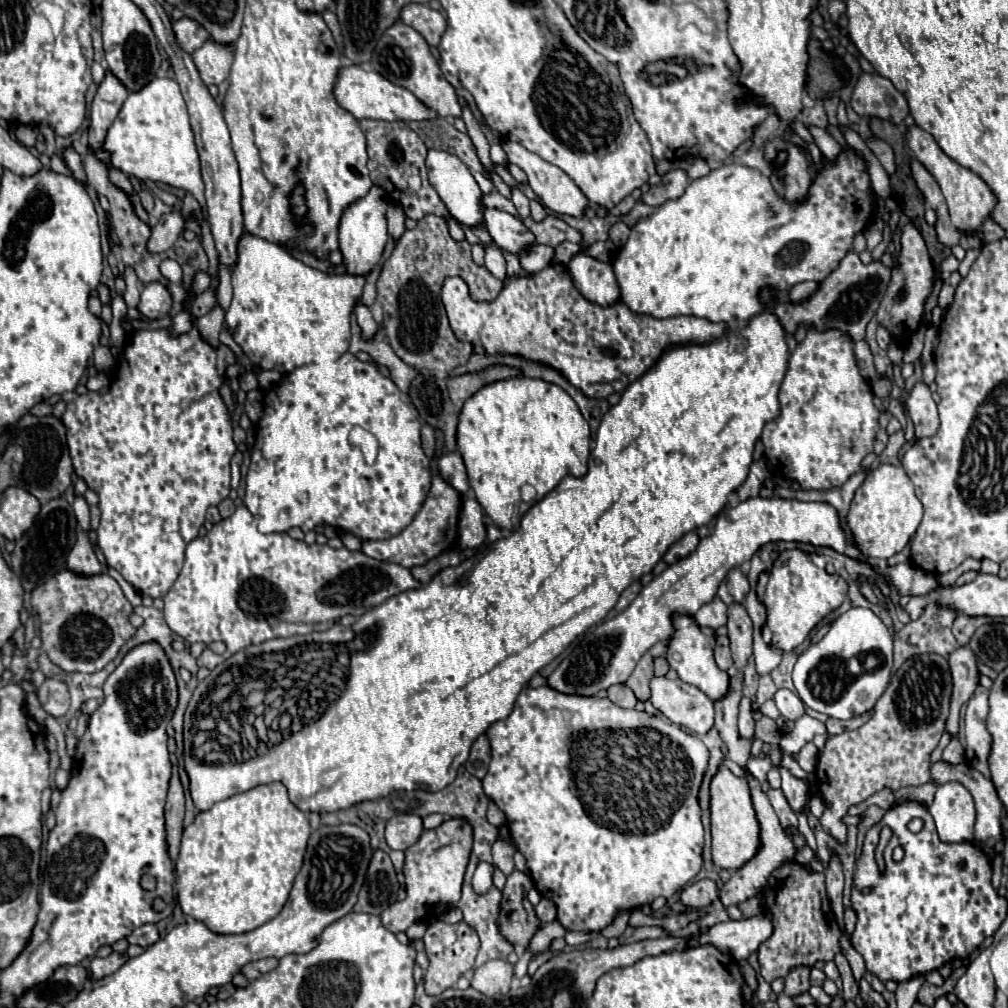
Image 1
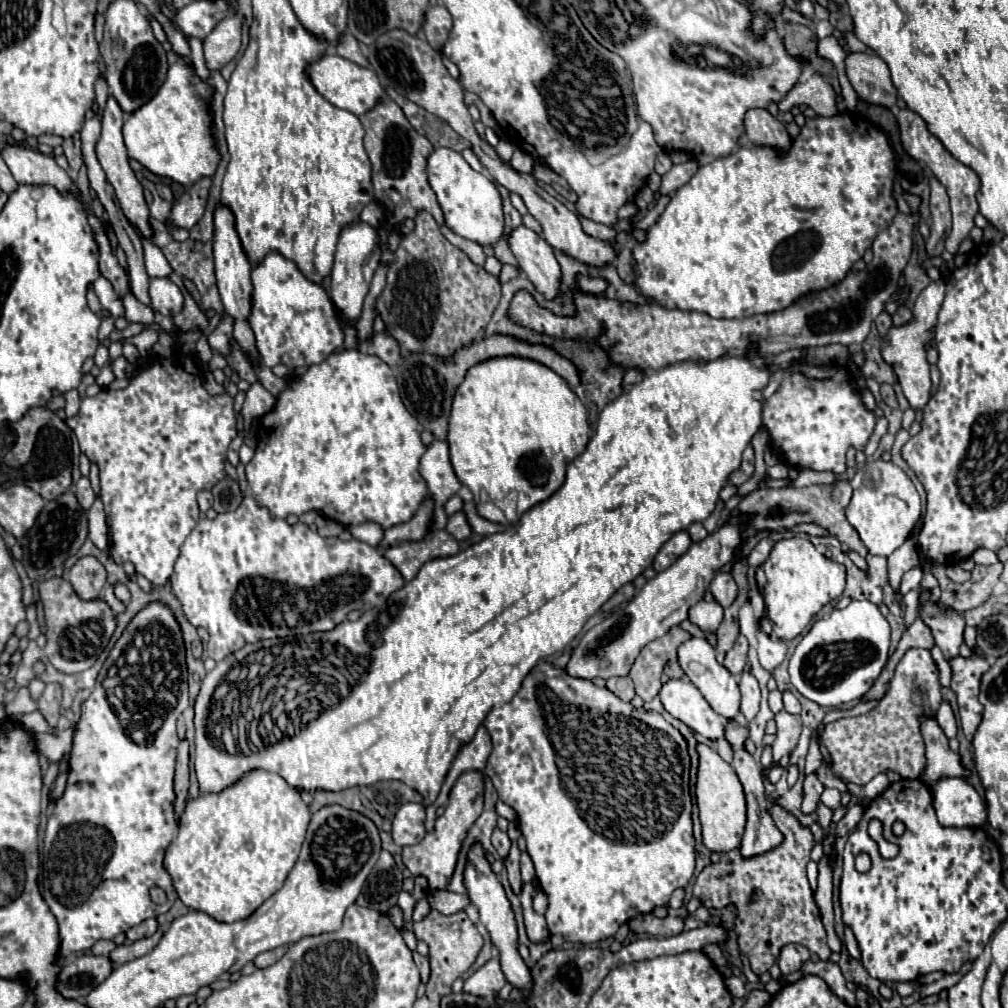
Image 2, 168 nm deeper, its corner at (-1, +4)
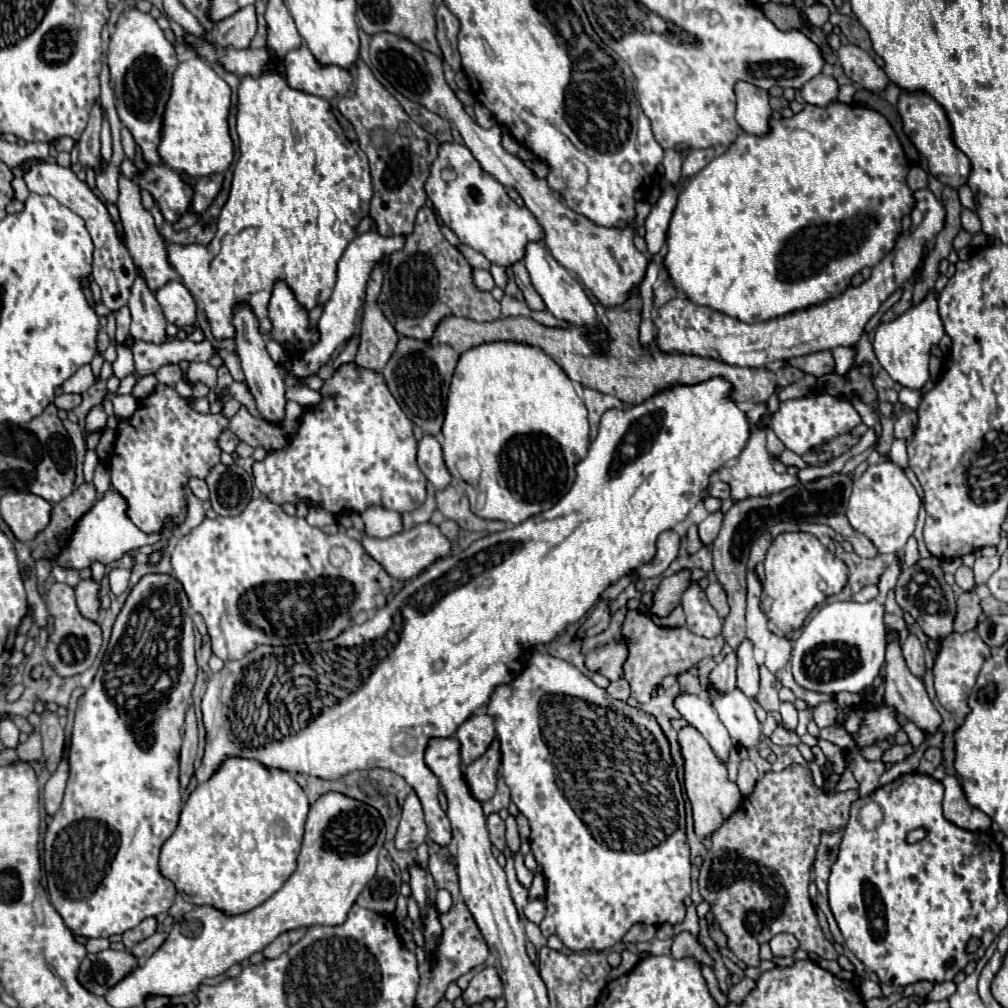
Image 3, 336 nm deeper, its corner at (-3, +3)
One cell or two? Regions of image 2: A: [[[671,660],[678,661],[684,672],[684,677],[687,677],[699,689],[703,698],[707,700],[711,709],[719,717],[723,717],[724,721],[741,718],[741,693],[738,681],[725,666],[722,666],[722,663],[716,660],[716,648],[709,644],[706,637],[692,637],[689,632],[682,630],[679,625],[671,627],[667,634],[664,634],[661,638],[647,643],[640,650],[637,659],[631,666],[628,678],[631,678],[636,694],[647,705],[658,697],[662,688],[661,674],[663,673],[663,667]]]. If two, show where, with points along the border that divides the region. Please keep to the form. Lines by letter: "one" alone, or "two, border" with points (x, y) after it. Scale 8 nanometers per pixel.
A: two, border (692, 637), (687, 639), (677, 649), (678, 660)

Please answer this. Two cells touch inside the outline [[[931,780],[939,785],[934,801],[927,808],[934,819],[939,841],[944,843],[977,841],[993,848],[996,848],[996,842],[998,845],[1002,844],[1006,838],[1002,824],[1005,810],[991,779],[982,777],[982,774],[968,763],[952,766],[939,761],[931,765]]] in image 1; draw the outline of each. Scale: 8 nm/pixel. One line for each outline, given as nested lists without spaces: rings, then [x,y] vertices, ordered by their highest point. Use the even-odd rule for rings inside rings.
[[[939,761],[937,764],[931,765],[931,780],[934,780],[939,785],[945,784],[945,782],[958,781],[966,786],[974,797],[977,814],[974,842],[982,842],[993,848],[996,848],[996,842],[998,842],[998,845],[1002,844],[1003,839],[1006,838],[1004,824],[1002,824],[1005,818],[1005,810],[991,779],[982,777],[982,774],[978,773],[978,770],[972,768],[968,763],[952,766],[951,764],[947,764],[947,762]]]
[[[958,781],[938,785],[934,801],[927,808],[939,841],[974,842],[977,814],[974,797],[966,786]]]

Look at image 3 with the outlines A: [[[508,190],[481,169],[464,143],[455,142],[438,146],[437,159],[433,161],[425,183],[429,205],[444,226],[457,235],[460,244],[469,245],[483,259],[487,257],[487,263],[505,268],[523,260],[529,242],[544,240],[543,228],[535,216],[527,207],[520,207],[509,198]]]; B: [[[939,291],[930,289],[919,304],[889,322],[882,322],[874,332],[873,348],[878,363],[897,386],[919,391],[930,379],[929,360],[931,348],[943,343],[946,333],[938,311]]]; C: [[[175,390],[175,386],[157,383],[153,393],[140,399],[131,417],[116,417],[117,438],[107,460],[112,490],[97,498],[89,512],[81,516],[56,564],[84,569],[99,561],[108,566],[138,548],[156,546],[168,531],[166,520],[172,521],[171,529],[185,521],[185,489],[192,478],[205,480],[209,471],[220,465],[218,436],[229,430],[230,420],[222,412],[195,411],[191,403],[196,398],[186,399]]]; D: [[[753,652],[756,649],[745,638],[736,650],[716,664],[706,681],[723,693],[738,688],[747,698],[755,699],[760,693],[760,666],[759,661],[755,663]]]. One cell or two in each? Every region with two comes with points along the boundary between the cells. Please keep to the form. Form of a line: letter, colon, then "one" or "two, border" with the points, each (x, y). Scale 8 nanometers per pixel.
A: one
B: one
C: two, border (112, 490), (125, 501), (126, 515), (140, 530), (147, 534), (161, 533), (163, 535)
D: two, border (736, 650), (736, 669), (736, 687)

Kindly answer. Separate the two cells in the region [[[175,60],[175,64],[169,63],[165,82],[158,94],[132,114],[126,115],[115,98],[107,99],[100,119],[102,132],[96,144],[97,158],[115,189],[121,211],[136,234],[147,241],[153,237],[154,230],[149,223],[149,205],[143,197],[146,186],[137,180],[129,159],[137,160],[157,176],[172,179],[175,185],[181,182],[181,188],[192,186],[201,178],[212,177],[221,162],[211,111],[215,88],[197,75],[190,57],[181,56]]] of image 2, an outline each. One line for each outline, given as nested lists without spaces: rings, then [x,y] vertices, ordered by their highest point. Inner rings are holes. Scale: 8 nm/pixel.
[[[190,57],[175,60],[175,64],[169,63],[158,94],[148,104],[126,115],[122,134],[129,159],[137,160],[157,176],[172,179],[175,185],[181,182],[181,188],[186,188],[201,178],[212,177],[221,162],[221,154],[211,111],[215,88],[197,75]]]
[[[109,97],[105,108],[103,109],[102,119],[100,119],[102,132],[99,141],[97,141],[96,144],[96,153],[109,183],[113,186],[113,189],[115,189],[117,201],[119,202],[121,211],[123,211],[124,216],[126,216],[127,221],[131,223],[133,230],[140,238],[147,238],[147,241],[149,241],[150,238],[153,237],[154,230],[151,227],[151,223],[149,223],[149,205],[147,205],[147,202],[143,197],[143,190],[146,186],[137,180],[136,174],[131,170],[129,164],[129,156],[122,134],[125,120],[126,113],[121,110],[121,107],[119,107],[115,98]]]

